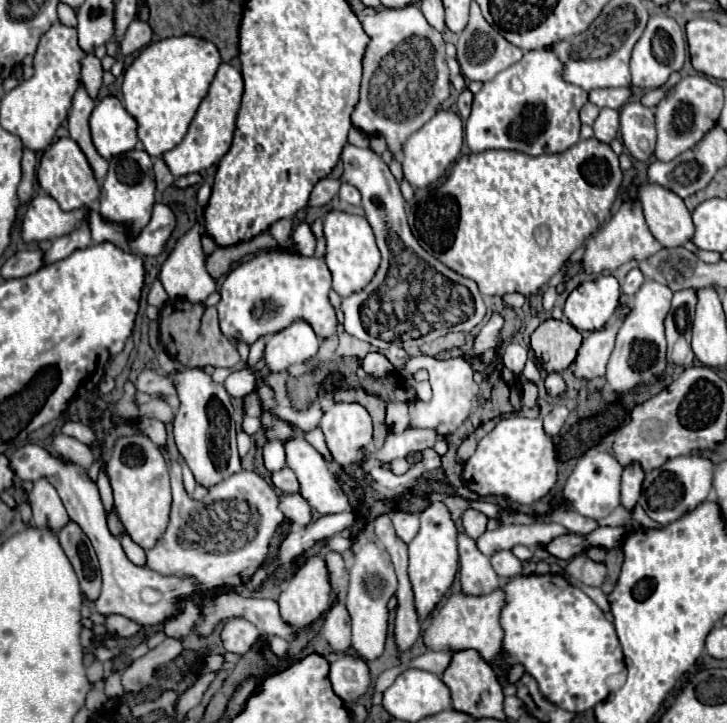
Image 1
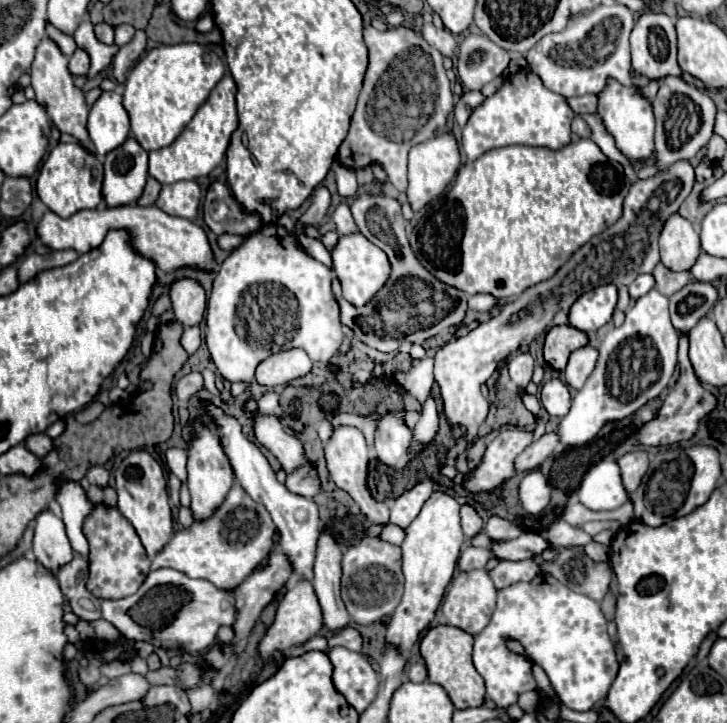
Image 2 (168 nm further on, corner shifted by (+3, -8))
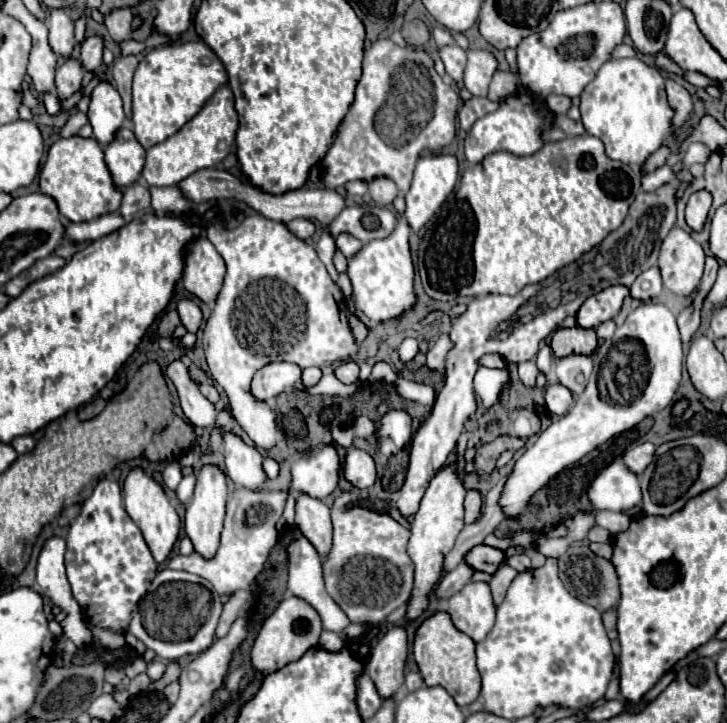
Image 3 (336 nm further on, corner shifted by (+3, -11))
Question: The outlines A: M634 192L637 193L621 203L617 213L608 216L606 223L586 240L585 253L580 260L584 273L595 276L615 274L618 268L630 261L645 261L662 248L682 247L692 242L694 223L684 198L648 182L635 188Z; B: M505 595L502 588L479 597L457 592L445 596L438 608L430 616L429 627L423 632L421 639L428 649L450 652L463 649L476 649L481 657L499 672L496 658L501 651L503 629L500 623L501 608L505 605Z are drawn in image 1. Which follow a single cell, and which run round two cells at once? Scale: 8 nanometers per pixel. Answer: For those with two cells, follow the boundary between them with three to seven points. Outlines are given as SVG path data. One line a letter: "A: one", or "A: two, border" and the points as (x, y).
A: two, border (634, 196), (641, 204), (642, 213), (650, 233), (662, 247)
B: one

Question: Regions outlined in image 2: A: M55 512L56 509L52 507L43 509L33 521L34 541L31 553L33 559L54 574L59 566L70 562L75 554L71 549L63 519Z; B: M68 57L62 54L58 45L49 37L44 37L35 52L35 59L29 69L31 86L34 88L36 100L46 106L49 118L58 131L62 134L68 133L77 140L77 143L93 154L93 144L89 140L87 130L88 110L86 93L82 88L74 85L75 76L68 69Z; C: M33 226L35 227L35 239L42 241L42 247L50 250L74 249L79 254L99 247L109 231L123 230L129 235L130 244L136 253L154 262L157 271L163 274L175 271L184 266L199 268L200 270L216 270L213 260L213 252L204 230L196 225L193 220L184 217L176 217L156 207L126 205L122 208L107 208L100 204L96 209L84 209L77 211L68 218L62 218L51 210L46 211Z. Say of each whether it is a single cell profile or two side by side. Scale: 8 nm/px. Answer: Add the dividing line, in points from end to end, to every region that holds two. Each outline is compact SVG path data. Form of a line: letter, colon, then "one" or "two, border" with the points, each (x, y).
A: one
B: one
C: one

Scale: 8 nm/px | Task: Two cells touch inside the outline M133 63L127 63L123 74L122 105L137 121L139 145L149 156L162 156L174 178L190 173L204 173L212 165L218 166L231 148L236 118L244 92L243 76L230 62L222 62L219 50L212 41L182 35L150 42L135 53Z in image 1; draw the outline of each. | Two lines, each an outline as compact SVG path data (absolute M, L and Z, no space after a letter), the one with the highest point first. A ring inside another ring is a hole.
M182 35L180 37L163 38L160 41L150 42L149 46L135 53L133 63L127 63L123 74L122 105L130 117L137 121L137 136L139 145L149 156L154 158L163 156L173 147L179 145L215 78L215 73L222 63L219 50L212 41Z
M222 62L215 73L213 82L210 83L207 95L202 99L191 124L189 124L187 134L179 145L173 147L169 152L163 153L163 161L174 178L178 179L190 173L203 174L212 165L218 166L221 158L231 148L243 92L242 73L230 62Z

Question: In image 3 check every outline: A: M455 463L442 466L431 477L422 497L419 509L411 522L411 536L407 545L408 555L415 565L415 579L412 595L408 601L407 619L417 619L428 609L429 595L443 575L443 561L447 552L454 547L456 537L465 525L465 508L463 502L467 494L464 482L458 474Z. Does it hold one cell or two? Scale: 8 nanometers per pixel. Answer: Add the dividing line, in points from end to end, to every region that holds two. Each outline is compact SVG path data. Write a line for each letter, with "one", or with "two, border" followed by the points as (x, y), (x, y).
A: one

